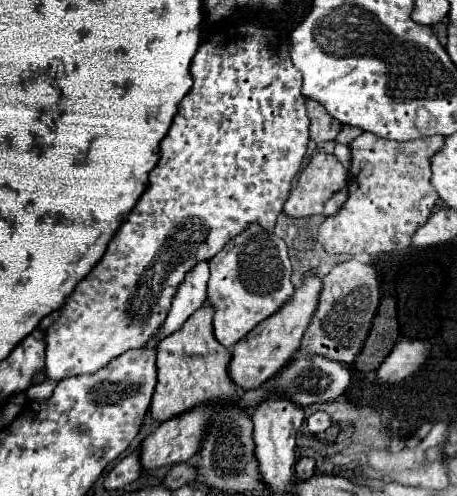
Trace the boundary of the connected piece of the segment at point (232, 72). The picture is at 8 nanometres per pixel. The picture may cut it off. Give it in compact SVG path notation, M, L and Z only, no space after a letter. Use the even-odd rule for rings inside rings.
M252 23L240 24L239 32L238 25L231 25L232 37L222 41L221 35L224 35L224 30L229 32L227 29L230 29L230 26L228 28L227 26L224 27L223 30L219 29L215 32L216 36L211 35L205 38L199 46L194 60L192 60L192 66L190 66L190 74L192 74L194 84L192 84L190 92L178 104L178 112L172 120L172 126L170 126L166 138L160 144L162 154L160 154L160 160L158 160L156 168L150 172L148 188L144 190L144 194L136 202L136 206L130 212L128 220L118 228L116 236L108 244L106 254L102 256L102 260L94 266L94 270L68 296L68 300L64 304L64 310L60 314L60 320L56 320L46 330L46 380L60 382L64 378L78 376L78 374L94 374L100 368L104 368L110 360L118 358L120 354L146 346L146 342L158 332L158 328L166 320L166 316L170 312L170 302L172 302L172 296L174 296L178 284L184 280L186 272L198 260L210 260L228 242L228 238L236 236L250 222L260 222L264 228L274 228L276 218L282 212L284 202L288 200L288 194L290 194L290 188L292 188L292 178L298 174L302 158L306 154L306 146L308 146L308 116L306 116L304 96L302 96L302 78L300 78L300 72L294 70L294 66L288 58L288 36L284 32L276 32L272 28L262 28L258 25L256 25L255 32L255 25ZM237 34L240 34L240 38L235 39L234 36Z

